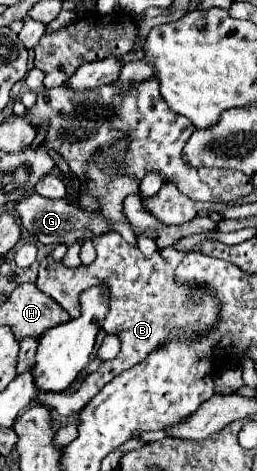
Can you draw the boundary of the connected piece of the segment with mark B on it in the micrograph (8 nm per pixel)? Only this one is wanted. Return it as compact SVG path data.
M116 231L98 237L94 241L98 257L90 265L66 267L62 261L54 261L46 255L38 267L36 287L52 297L68 315L74 319L80 313L80 293L92 285L106 285L110 291L108 313L102 321L102 329L108 335L118 335L120 353L116 359L102 363L96 373L90 373L76 393L42 393L39 392L35 402L54 407L64 417L78 415L88 401L116 375L122 371L142 363L162 341L166 341L166 333L172 329L184 329L184 333L206 333L206 325L214 325L218 319L218 305L214 305L214 297L210 293L200 293L202 289L182 289L178 281L174 281L174 273L178 263L188 251L180 251L174 245L156 251L150 257L144 257L138 247L128 245Z

